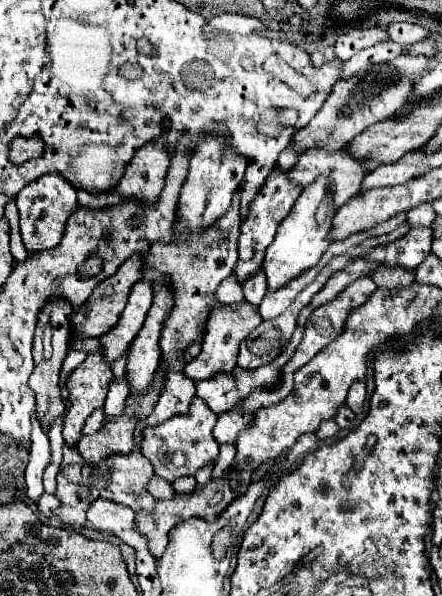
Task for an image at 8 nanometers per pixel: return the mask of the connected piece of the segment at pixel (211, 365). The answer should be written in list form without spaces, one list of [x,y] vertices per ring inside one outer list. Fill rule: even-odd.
[[[239,302],[239,304],[221,304],[217,310],[211,312],[211,318],[207,320],[207,332],[203,338],[203,350],[201,354],[191,360],[185,366],[185,376],[191,380],[205,380],[211,378],[217,372],[229,372],[237,366],[237,350],[243,338],[247,338],[259,324],[263,322],[259,308],[251,306],[249,302]]]

